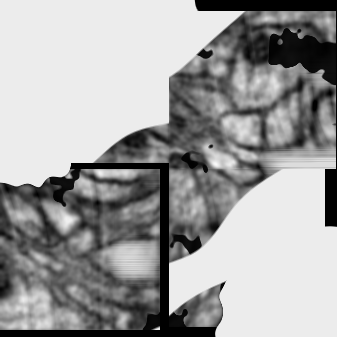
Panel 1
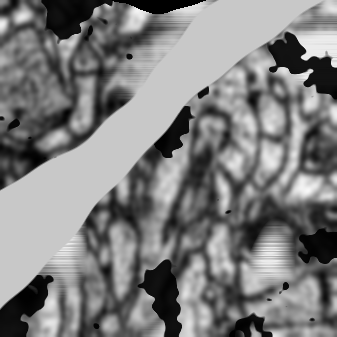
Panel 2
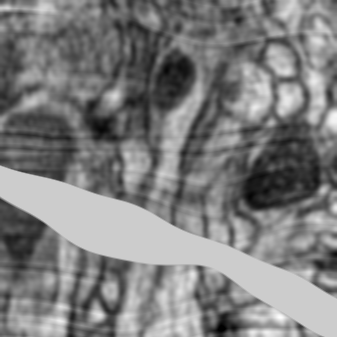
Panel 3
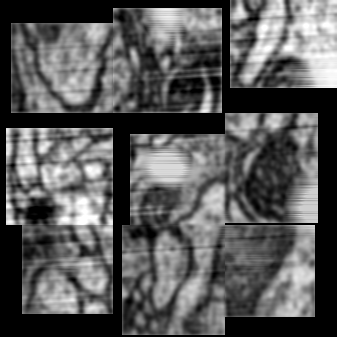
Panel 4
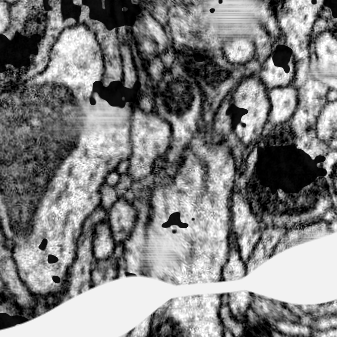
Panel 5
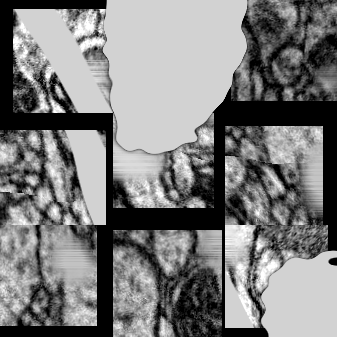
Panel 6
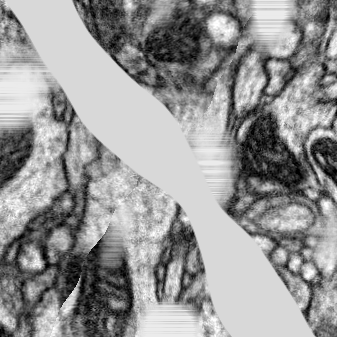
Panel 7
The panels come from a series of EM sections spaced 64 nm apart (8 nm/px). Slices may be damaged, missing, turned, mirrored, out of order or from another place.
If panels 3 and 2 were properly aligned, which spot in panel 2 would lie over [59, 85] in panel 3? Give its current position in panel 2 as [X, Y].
[1, 127]

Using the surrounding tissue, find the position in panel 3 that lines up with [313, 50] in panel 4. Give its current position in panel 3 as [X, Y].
[167, 336]

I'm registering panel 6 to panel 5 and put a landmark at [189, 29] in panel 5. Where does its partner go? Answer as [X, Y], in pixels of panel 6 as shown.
[322, 30]

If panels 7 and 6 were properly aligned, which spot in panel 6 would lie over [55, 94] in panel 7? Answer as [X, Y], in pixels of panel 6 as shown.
[240, 84]

